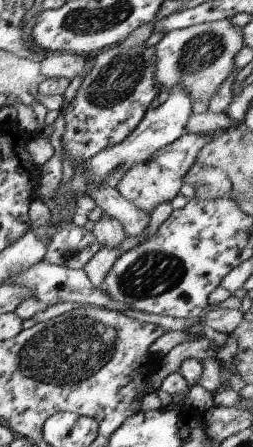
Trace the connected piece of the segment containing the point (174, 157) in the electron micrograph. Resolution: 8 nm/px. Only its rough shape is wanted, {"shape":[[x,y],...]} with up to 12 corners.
{"shape":[[185,133],[131,166],[115,189],[141,212],[170,202],[211,139]]}

